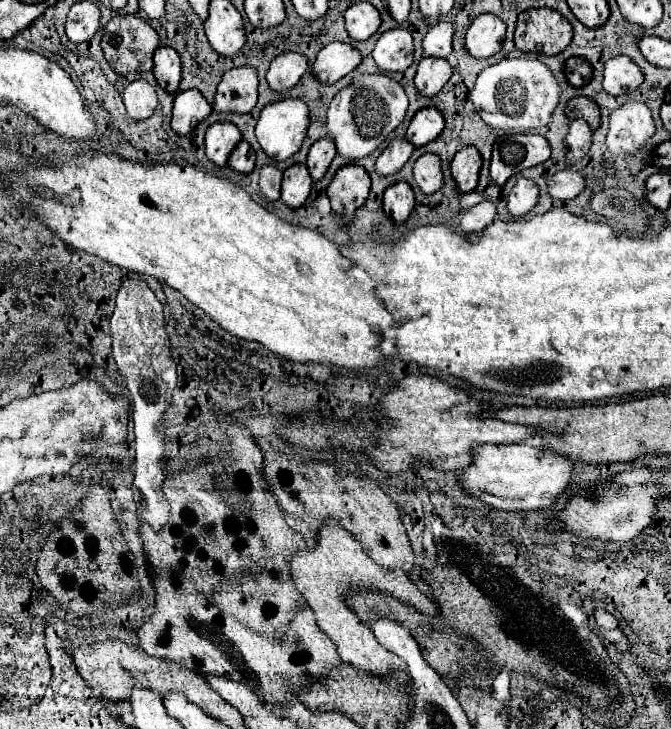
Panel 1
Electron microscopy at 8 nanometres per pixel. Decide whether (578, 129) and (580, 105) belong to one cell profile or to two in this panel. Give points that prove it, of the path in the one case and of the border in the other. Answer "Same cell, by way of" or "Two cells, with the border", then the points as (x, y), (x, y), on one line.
Two cells, with the border (570, 121), (574, 119), (583, 119), (585, 120), (585, 122), (587, 122), (587, 124), (589, 124), (591, 130), (593, 131)

